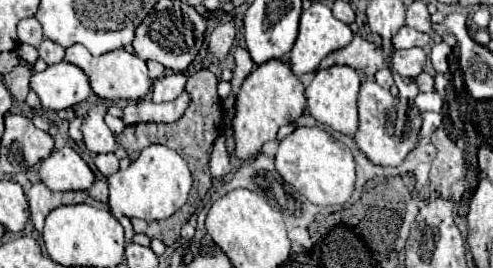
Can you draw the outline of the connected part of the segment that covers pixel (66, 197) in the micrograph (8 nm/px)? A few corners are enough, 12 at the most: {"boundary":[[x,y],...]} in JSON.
{"boundary":[[42,182],[28,192],[32,222],[42,232],[46,216],[64,204],[92,204],[86,190],[52,192]]}

